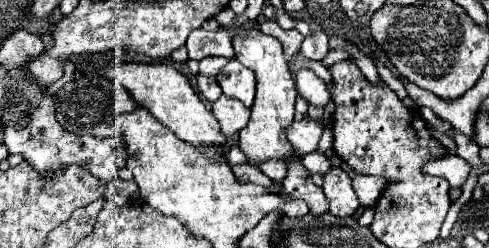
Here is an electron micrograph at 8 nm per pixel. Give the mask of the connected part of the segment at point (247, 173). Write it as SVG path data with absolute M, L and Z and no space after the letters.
M240 164L240 166L232 166L232 172L238 176L240 182L252 182L252 184L260 185L265 189L270 188L275 182L262 174L256 166L248 166L248 164Z

